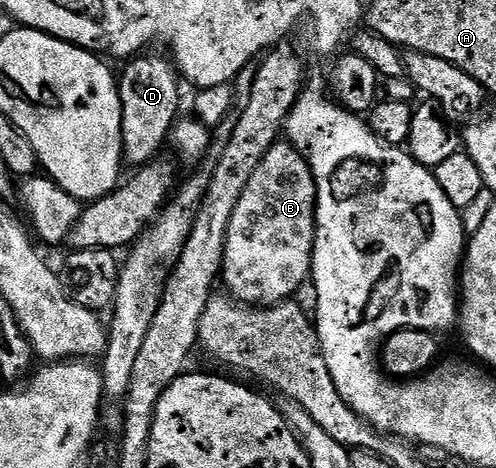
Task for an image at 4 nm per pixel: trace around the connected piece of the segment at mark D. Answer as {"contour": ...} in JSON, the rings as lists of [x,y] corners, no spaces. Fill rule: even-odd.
{"contour":[[[141,54],[129,59],[124,73],[119,73],[120,101],[122,102],[122,146],[127,163],[143,166],[161,155],[160,147],[169,143],[180,112],[181,77],[167,55]]]}

